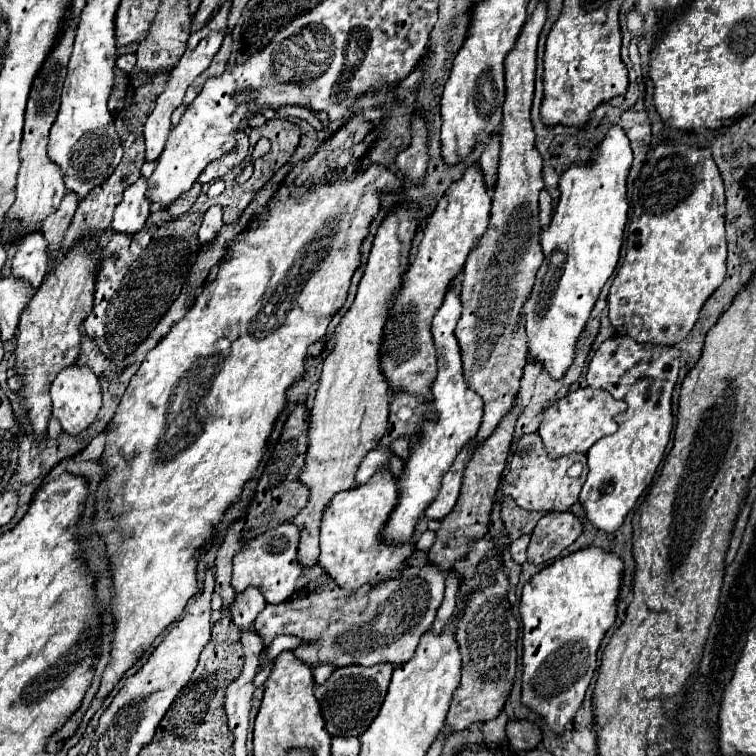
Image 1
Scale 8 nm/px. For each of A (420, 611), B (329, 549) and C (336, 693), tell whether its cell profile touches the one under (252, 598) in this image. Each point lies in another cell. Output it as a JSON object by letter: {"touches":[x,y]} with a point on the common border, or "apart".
{"A":{"touches":[258,614]},"B":"apart","C":"apart"}

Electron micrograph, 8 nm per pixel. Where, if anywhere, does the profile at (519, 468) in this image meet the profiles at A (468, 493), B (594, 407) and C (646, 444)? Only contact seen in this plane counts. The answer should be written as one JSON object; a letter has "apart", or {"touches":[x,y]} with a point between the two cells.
{"A":{"touches":[506,465]},"B":{"touches":[556,457]},"C":{"touches":[585,479]}}

